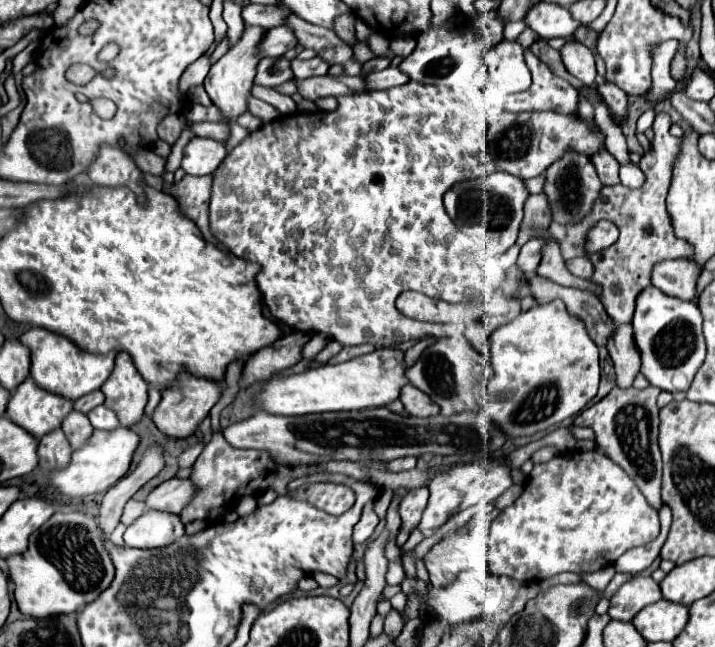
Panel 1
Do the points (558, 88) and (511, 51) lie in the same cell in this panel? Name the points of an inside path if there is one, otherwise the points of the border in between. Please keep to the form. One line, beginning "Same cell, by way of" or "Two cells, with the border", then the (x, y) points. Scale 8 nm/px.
Two cells, with the border (519, 92), (524, 92), (525, 90), (528, 90), (532, 84), (532, 76), (530, 70), (528, 69), (527, 63), (524, 59), (524, 48)

